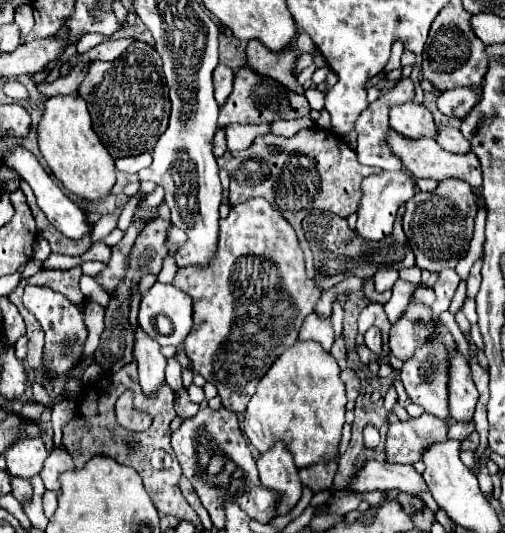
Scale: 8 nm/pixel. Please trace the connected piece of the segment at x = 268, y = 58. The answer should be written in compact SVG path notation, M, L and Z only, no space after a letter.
M258 39L248 41L248 47L246 47L246 57L254 71L260 71L260 75L268 75L278 83L282 83L284 87L288 87L290 91L304 95L304 87L298 83L298 77L294 73L300 53L302 51L296 45L290 45L284 51L276 53L264 47Z

